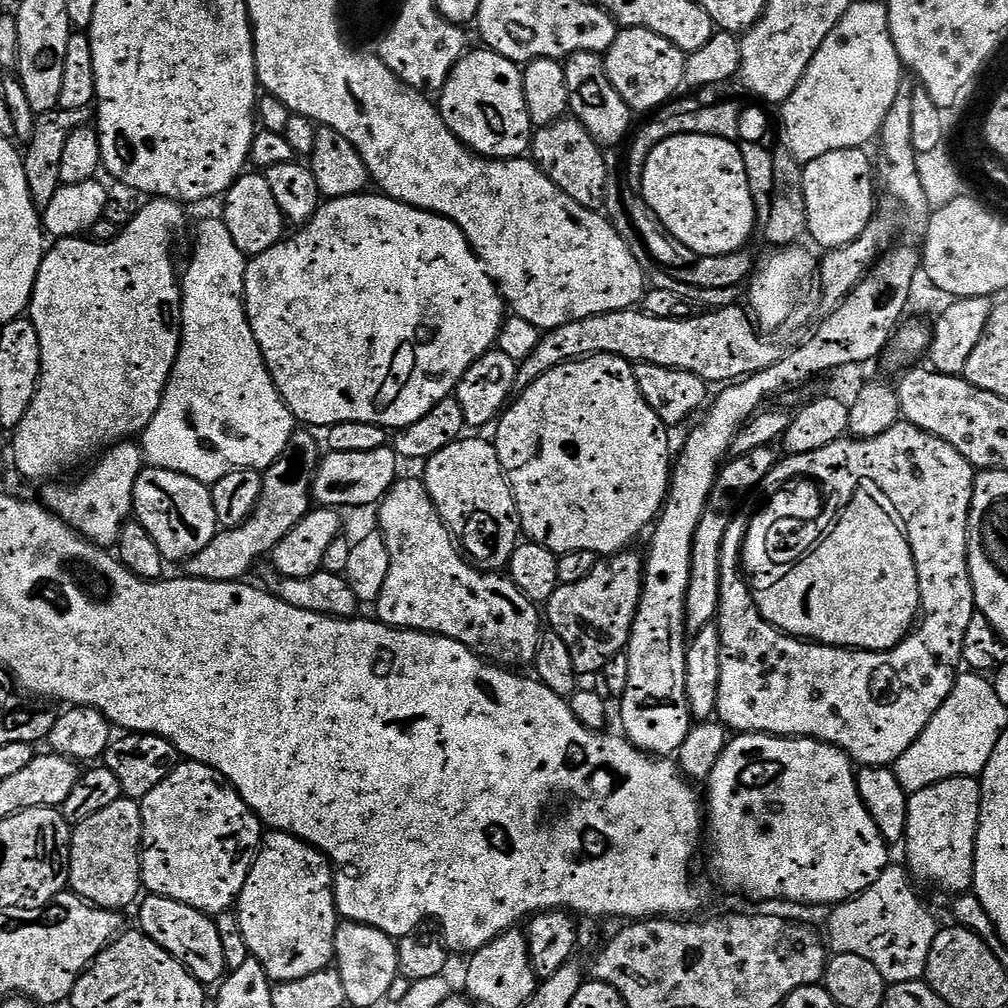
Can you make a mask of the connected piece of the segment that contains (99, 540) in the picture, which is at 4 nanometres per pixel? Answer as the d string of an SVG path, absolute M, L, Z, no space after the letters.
M139 443L114 444L91 465L93 468L77 484L45 483L41 487L44 489L41 490L40 497L38 497L39 503L53 516L63 520L69 529L75 530L83 536L85 540L97 546L115 545L120 538L120 529L133 515L134 486L138 474L145 464L146 461Z

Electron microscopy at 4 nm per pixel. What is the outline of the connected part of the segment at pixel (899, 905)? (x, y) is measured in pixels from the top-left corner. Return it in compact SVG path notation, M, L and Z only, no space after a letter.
M885 868L878 882L865 892L835 905L829 911L832 913L828 916L828 936L826 932L833 953L849 952L858 954L858 958L866 958L866 962L874 962L878 974L882 974L889 985L919 980L927 973L928 955L938 931L931 910L916 893L913 877L900 868Z

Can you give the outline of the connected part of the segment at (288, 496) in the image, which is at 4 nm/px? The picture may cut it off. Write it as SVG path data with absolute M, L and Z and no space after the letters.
M308 430L293 432L286 450L270 467L263 469L260 497L251 516L234 528L217 531L214 539L186 561L187 575L193 580L214 582L240 582L260 559L271 554L278 542L290 534L290 530L302 517L308 515L314 504L312 482L322 459L322 448Z

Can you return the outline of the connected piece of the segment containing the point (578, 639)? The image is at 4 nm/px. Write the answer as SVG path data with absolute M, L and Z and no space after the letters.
M632 550L617 552L615 556L605 559L603 562L596 563L590 570L588 576L582 578L578 582L574 582L573 584L561 584L560 587L554 590L554 594L546 602L547 623L548 620L550 623L552 623L552 626L550 626L551 631L563 637L566 646L571 649L573 666L576 670L582 669L583 664L596 664L600 659L601 661L603 661L605 658L609 658L611 656L619 656L625 651L625 649L627 649L628 639L630 638L630 634L632 633L632 623L634 622L636 611L638 610L638 606L640 605L640 594L644 591L644 565L645 561L641 559L641 557L639 560L639 558L636 557L634 553L632 553Z

